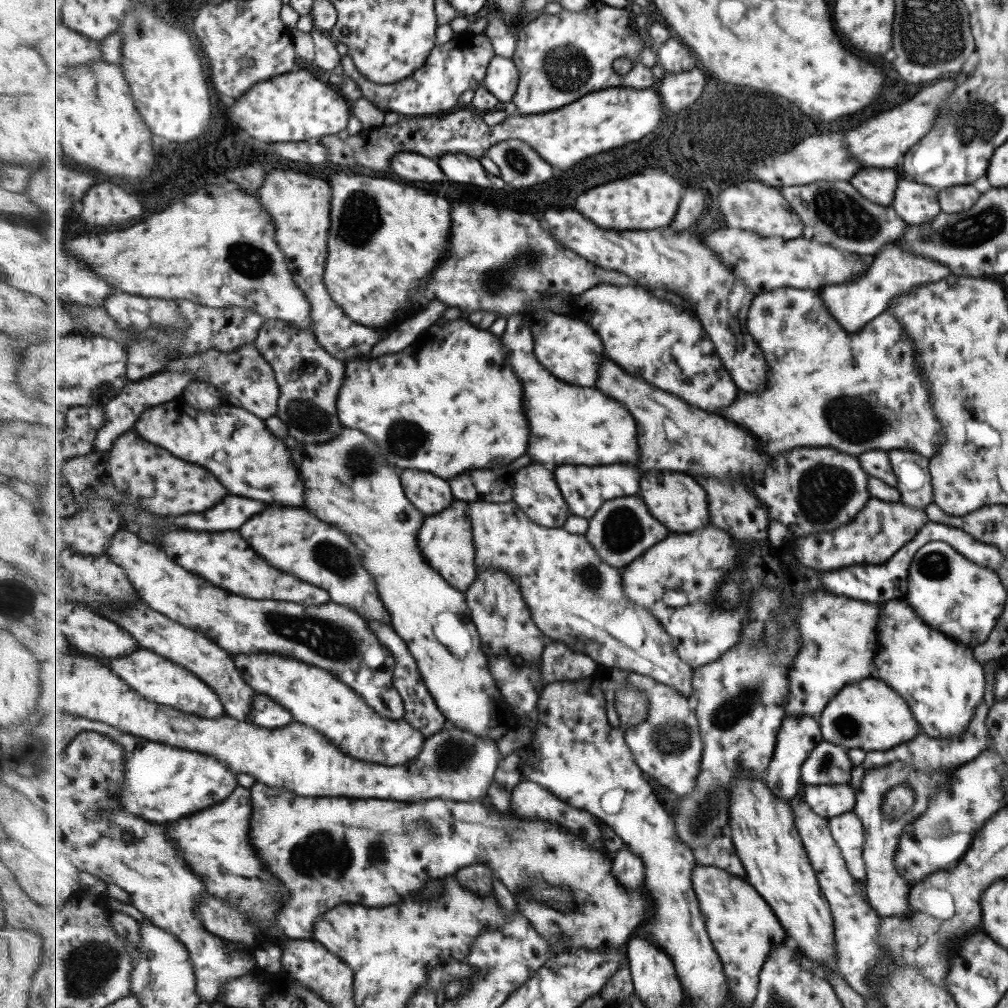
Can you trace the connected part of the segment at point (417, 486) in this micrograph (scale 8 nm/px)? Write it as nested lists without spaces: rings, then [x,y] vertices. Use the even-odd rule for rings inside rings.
[[[403,470],[402,481],[405,482],[405,492],[409,500],[425,516],[442,513],[455,501],[449,481],[435,474],[421,470]]]

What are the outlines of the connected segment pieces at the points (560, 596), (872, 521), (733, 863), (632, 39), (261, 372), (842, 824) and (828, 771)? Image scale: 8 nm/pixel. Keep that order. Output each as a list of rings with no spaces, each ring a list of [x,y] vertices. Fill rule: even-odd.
[[[515,501],[503,503],[471,502],[469,503],[468,513],[471,515],[473,521],[473,538],[476,539],[476,564],[479,571],[501,570],[512,574],[513,577],[519,581],[521,591],[523,591],[525,595],[525,601],[528,602],[529,610],[532,611],[532,617],[546,636],[553,636],[552,640],[563,641],[573,649],[578,649],[581,646],[582,652],[586,655],[591,655],[598,663],[606,667],[638,672],[639,674],[656,678],[659,682],[675,687],[675,689],[683,693],[690,701],[694,701],[695,694],[693,694],[693,689],[695,688],[693,688],[693,677],[696,676],[696,671],[688,662],[685,662],[684,659],[680,657],[677,647],[673,644],[671,634],[665,629],[664,623],[657,618],[657,615],[651,613],[649,609],[637,605],[633,599],[630,599],[628,595],[625,594],[624,575],[621,574],[621,569],[610,566],[607,562],[604,562],[604,560],[601,559],[601,555],[597,552],[596,547],[592,545],[592,542],[589,542],[586,535],[571,534],[571,532],[567,532],[567,530],[563,528],[549,528],[541,526],[540,523],[532,522],[532,518],[529,518],[528,514],[524,510],[521,510]]]
[[[869,498],[868,504],[847,525],[829,532],[817,532],[797,540],[795,558],[806,568],[821,572],[835,571],[854,565],[884,564],[898,549],[909,542],[917,530],[928,521],[925,510],[909,508],[905,503],[884,502]]]
[[[728,832],[717,835],[709,845],[695,849],[694,854],[699,865],[717,866],[739,877],[747,877],[747,869]]]
[[[601,2],[591,4],[590,8],[583,13],[565,11],[564,9],[554,16],[543,13],[533,19],[518,32],[517,52],[513,57],[520,75],[520,86],[513,96],[513,104],[518,114],[541,114],[564,106],[572,105],[573,102],[583,98],[592,92],[616,87],[632,87],[643,90],[654,88],[653,70],[644,66],[637,56],[643,50],[643,42],[639,34],[635,34],[629,28],[631,12],[627,18],[625,8],[612,8]],[[617,58],[628,58],[633,66],[626,74],[619,74],[613,68],[613,62]]]
[[[256,342],[245,344],[243,348],[235,352],[223,352],[223,350],[207,350],[203,354],[185,356],[173,362],[171,366],[175,371],[193,371],[195,380],[215,385],[222,391],[225,401],[229,405],[244,408],[264,420],[276,416],[281,396],[281,385],[277,382],[274,368],[257,348]]]
[[[852,811],[828,818],[832,838],[844,857],[849,873],[855,880],[867,876],[864,866],[864,829],[863,823]]]
[[[819,741],[802,766],[803,785],[848,784],[853,764],[844,747]]]

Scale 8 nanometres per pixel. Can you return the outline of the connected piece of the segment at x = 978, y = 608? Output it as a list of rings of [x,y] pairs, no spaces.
[[[941,541],[925,543],[915,553],[905,580],[907,606],[933,630],[961,644],[974,647],[987,640],[1007,598],[996,571],[970,562]]]

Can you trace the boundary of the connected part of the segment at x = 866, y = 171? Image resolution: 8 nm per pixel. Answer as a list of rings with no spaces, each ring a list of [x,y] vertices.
[[[865,168],[859,170],[849,178],[856,190],[869,199],[869,202],[881,206],[889,206],[895,192],[895,174],[891,170],[877,170],[877,168]]]

